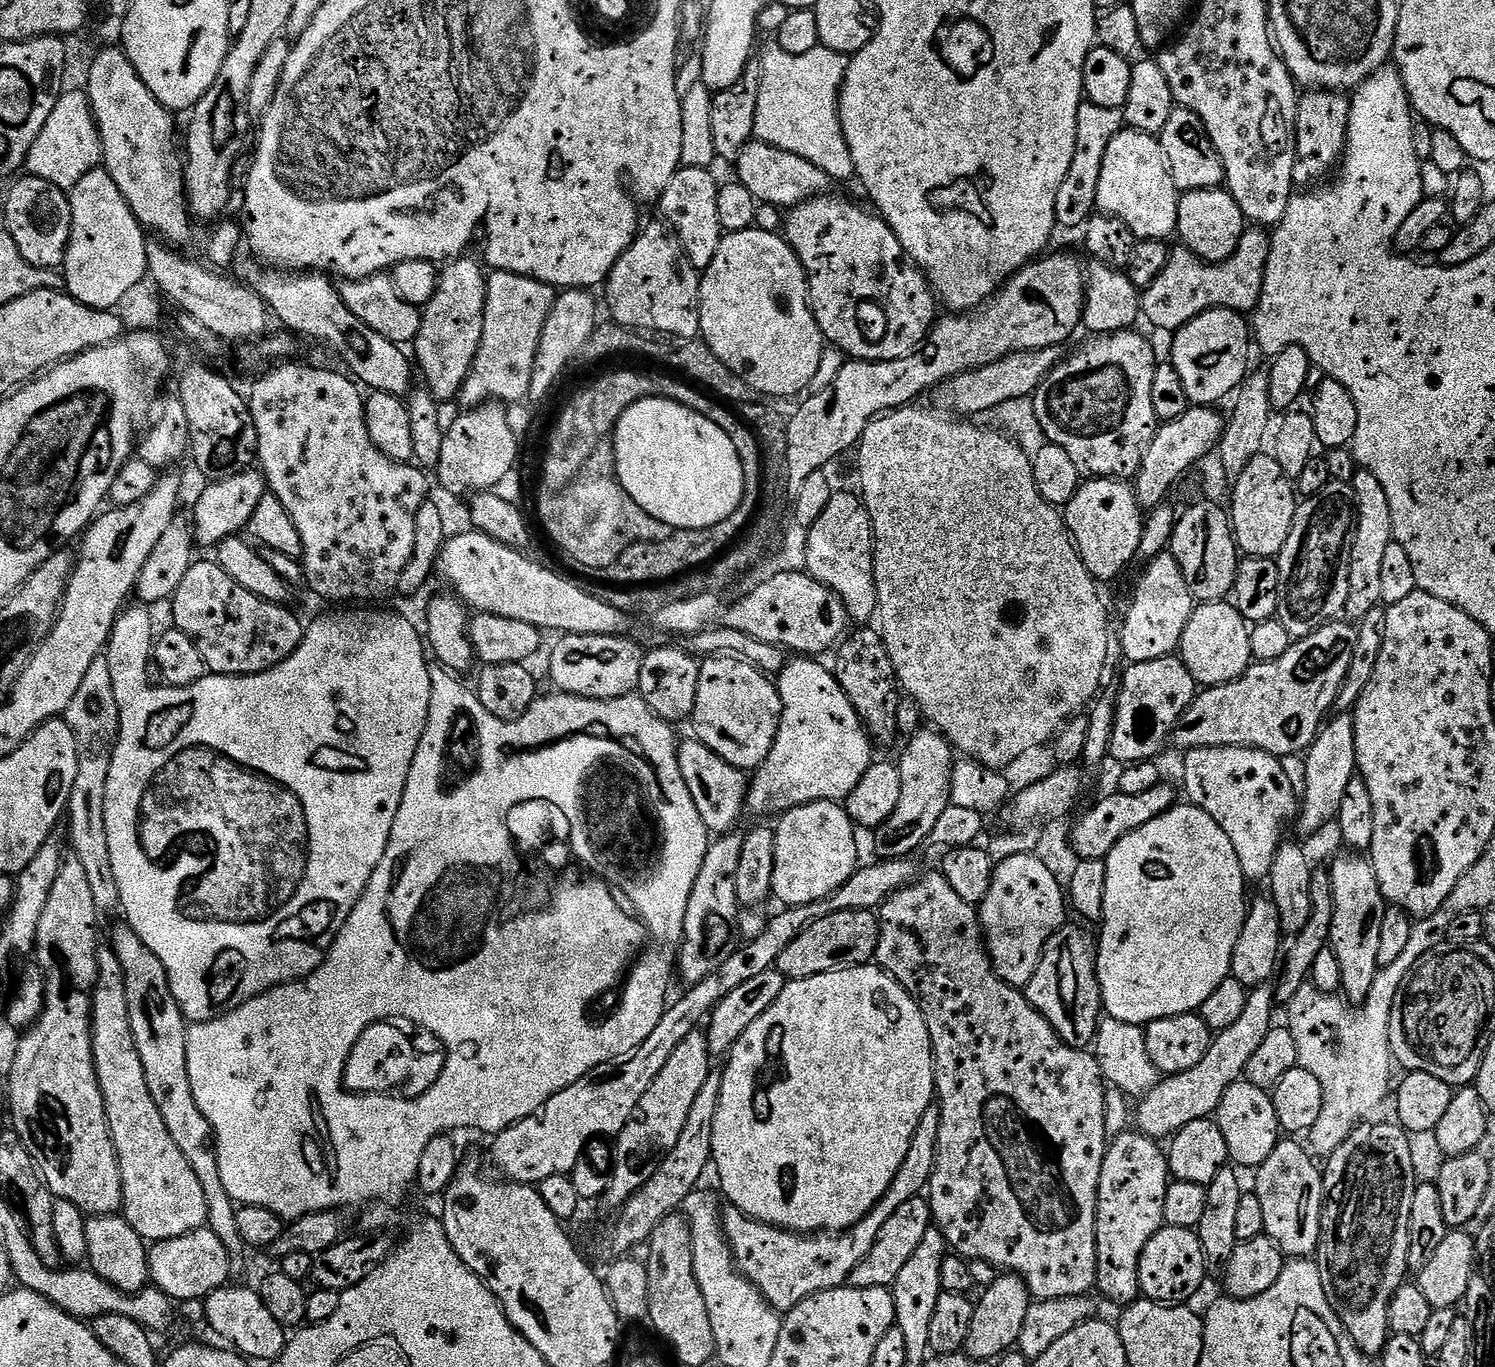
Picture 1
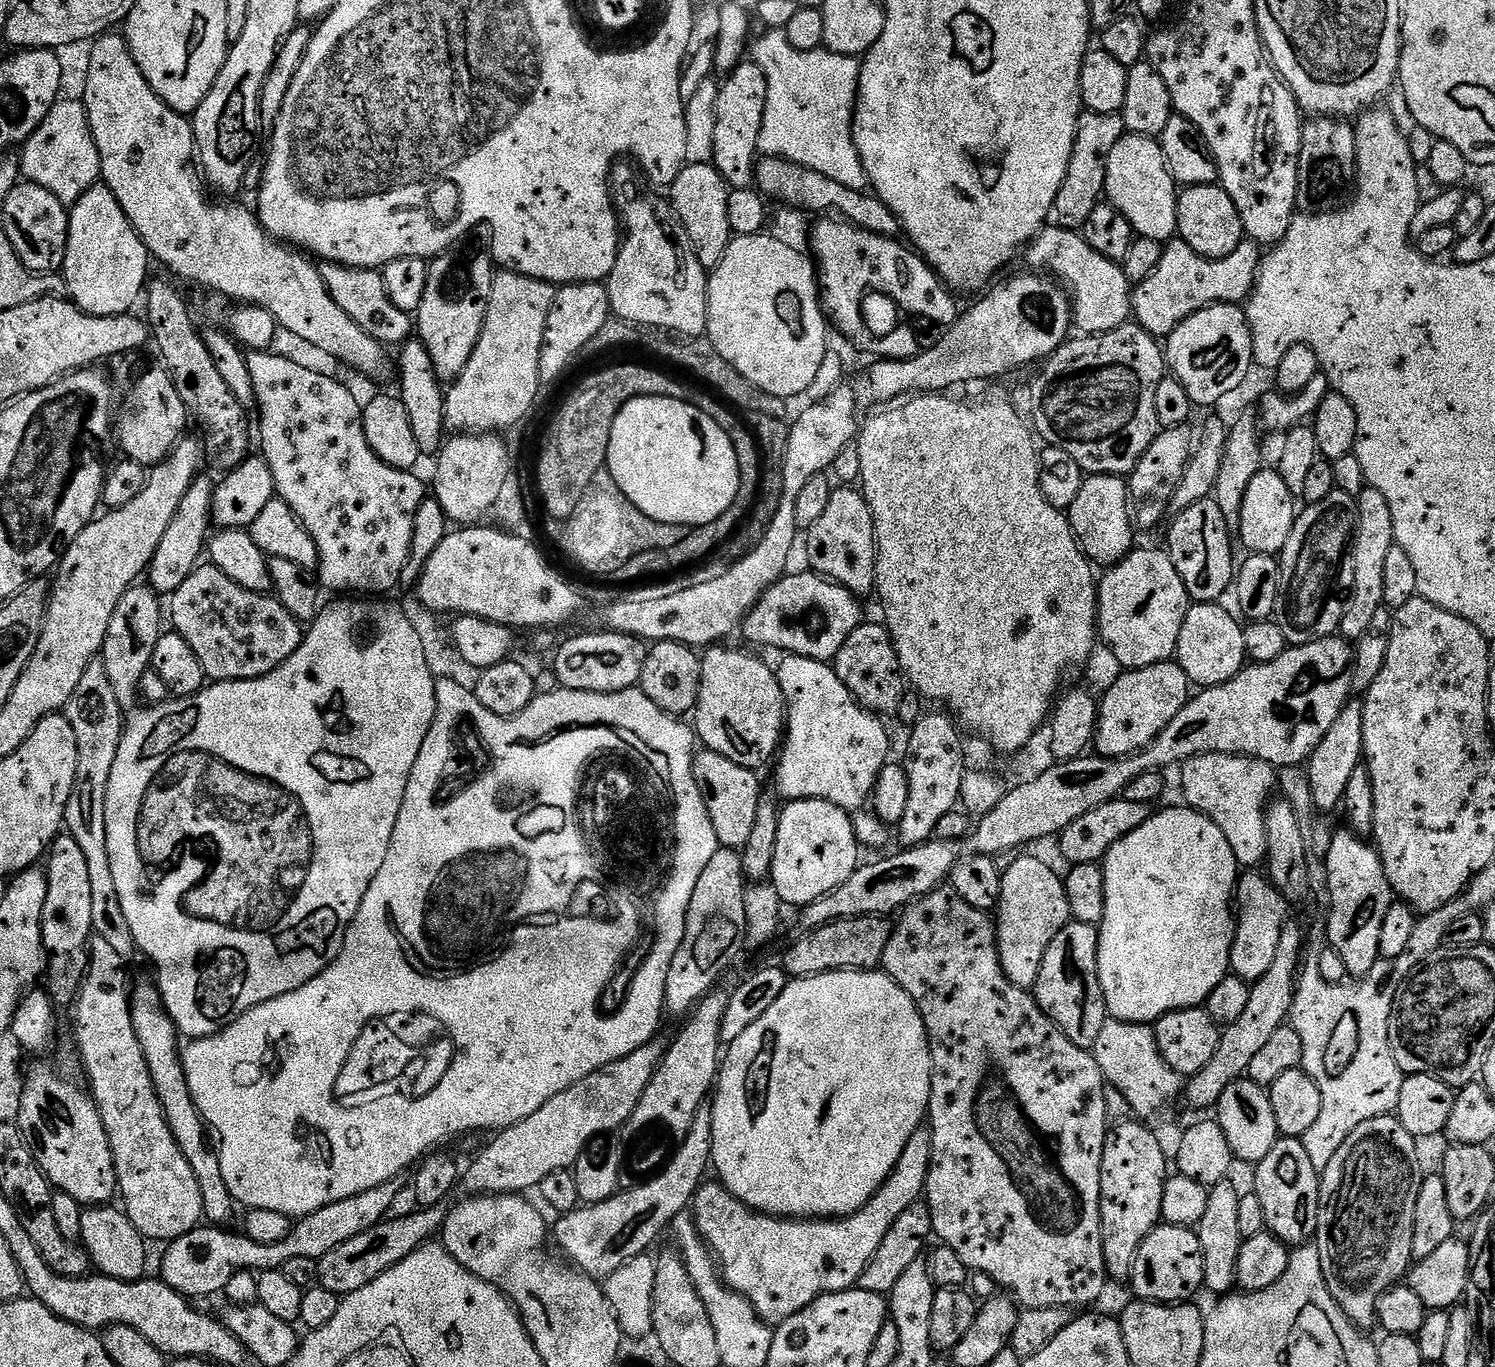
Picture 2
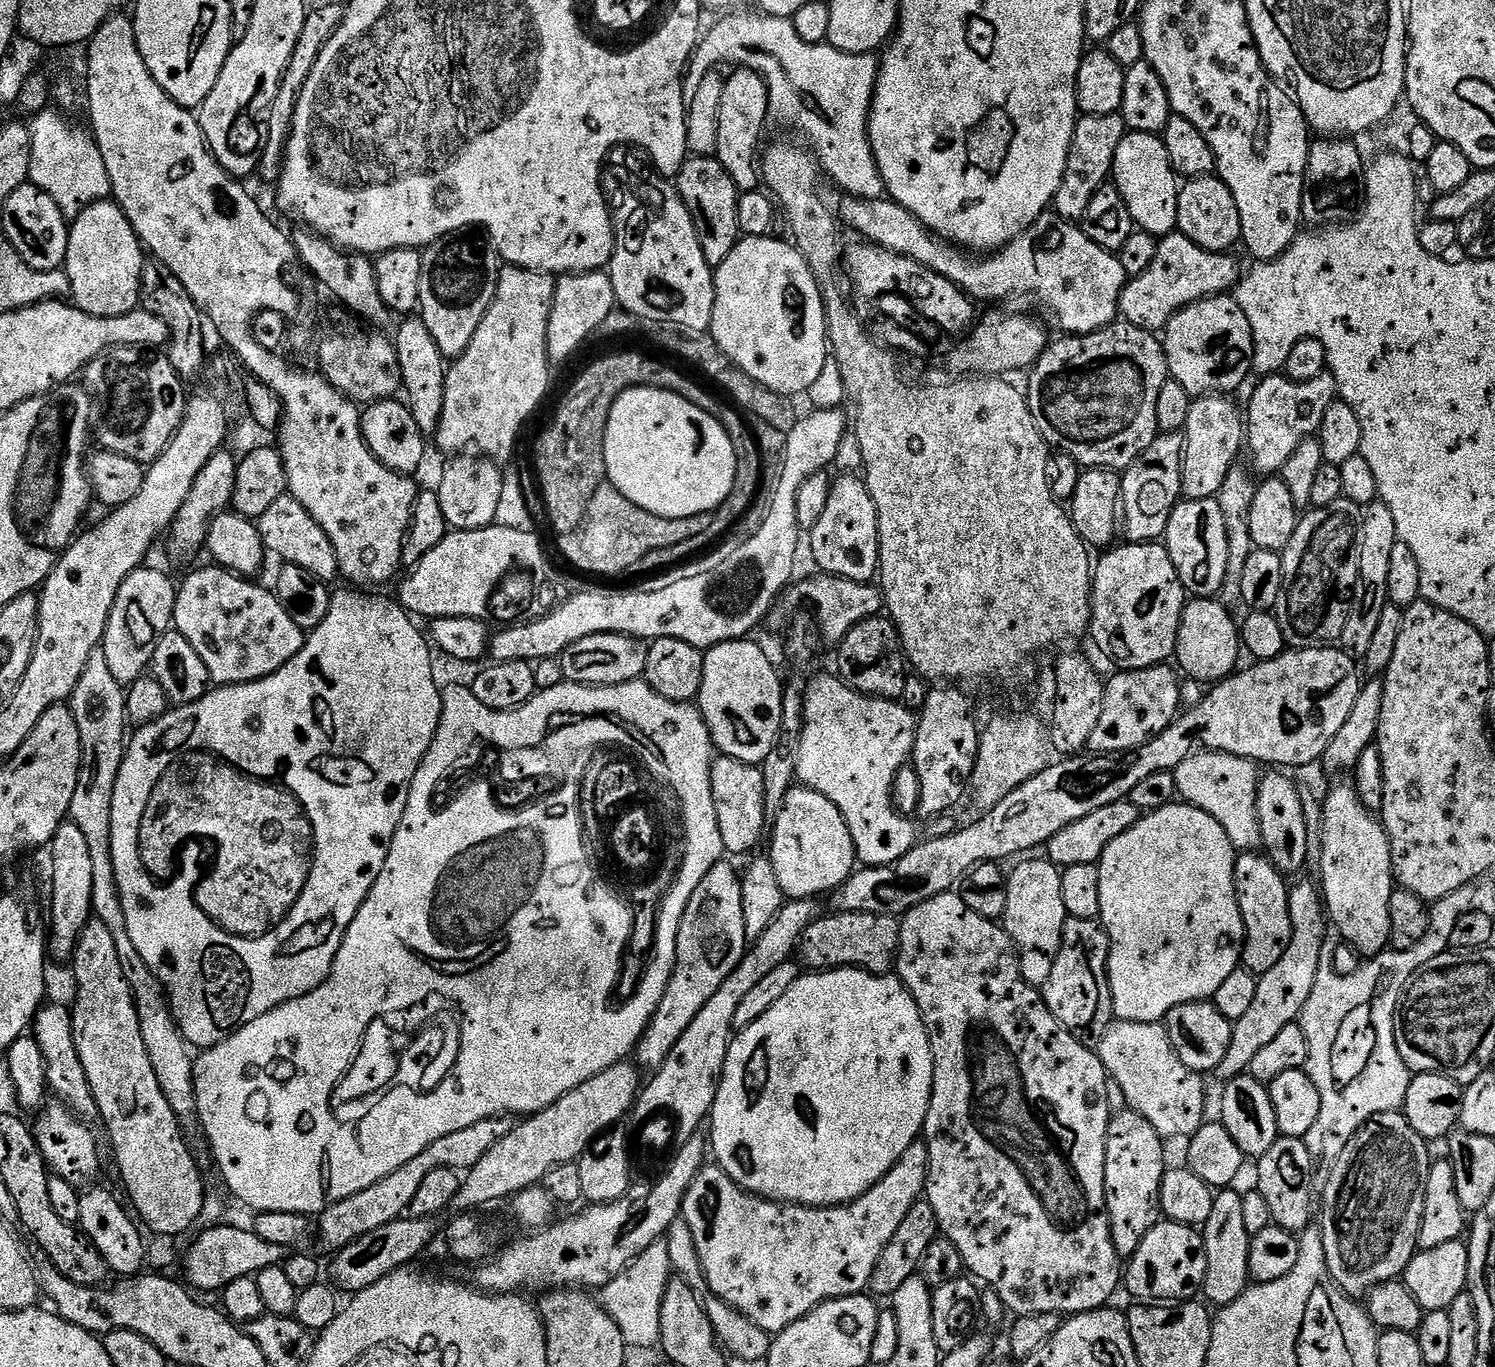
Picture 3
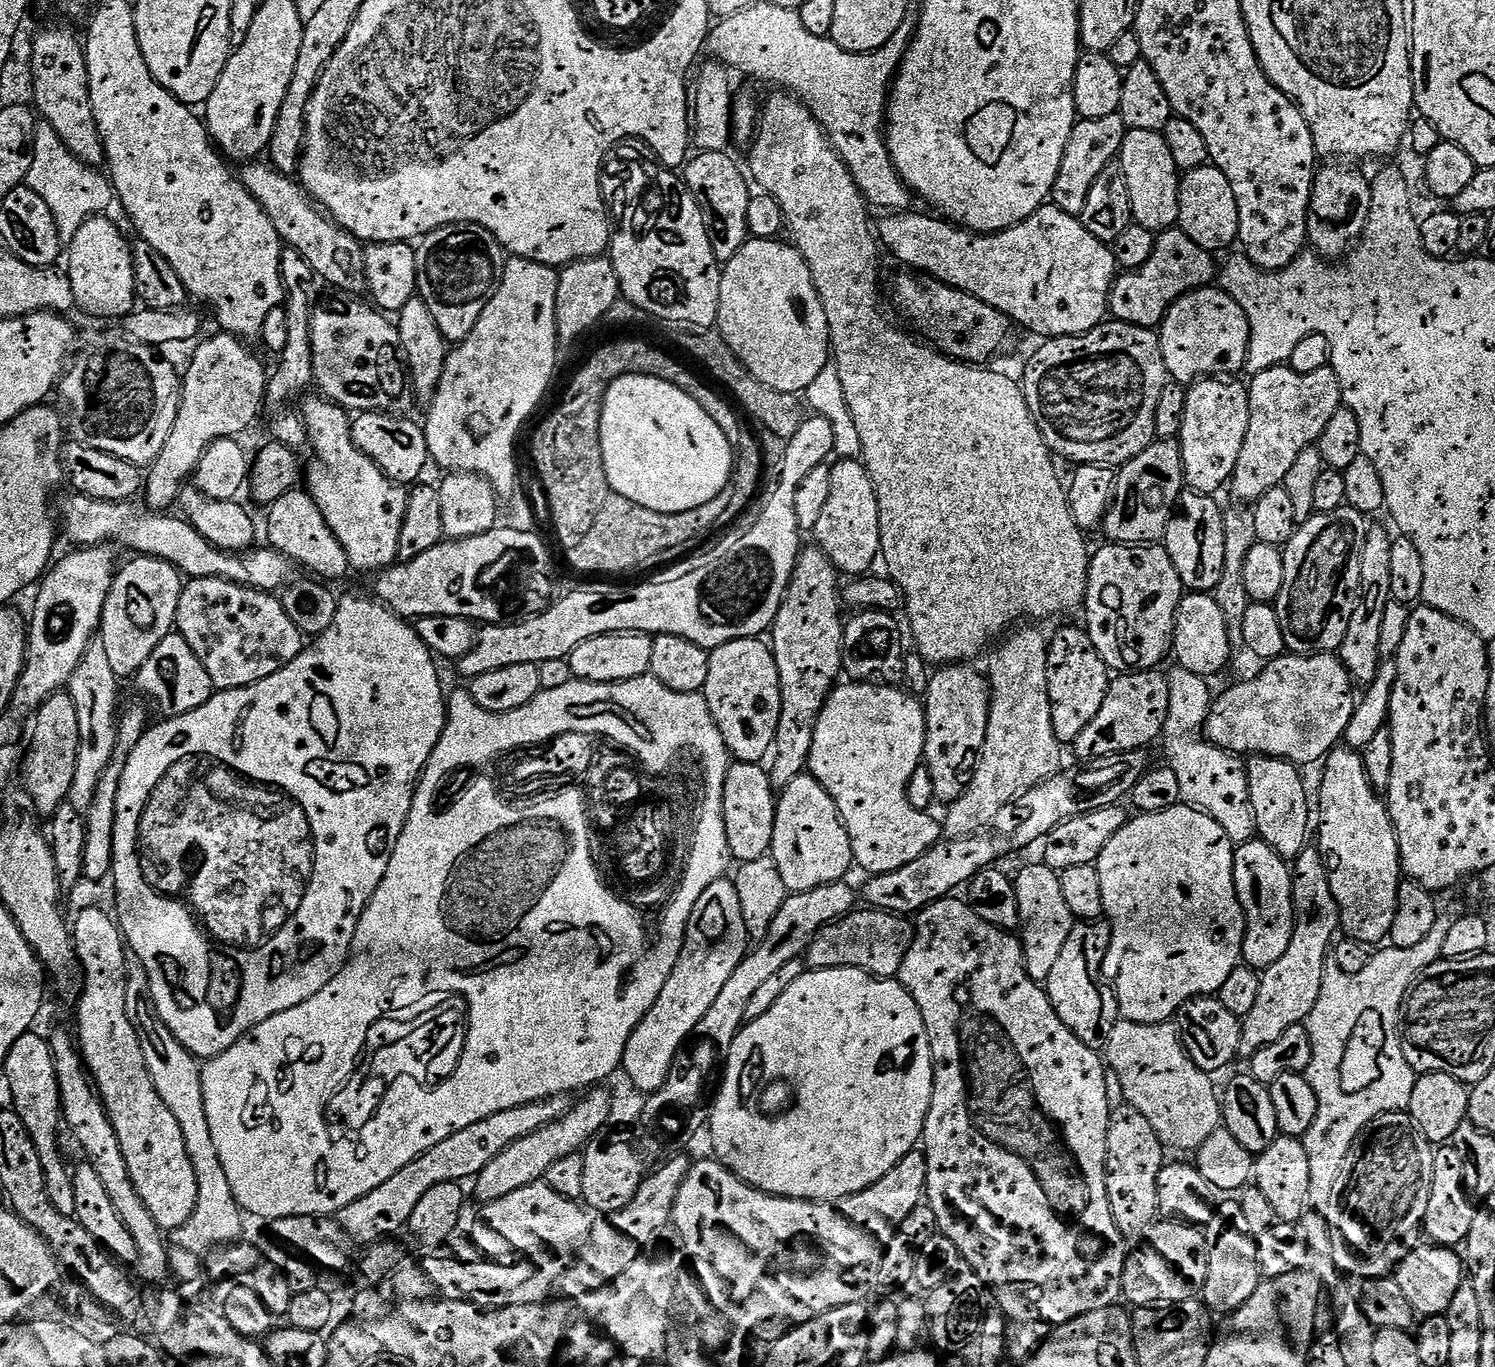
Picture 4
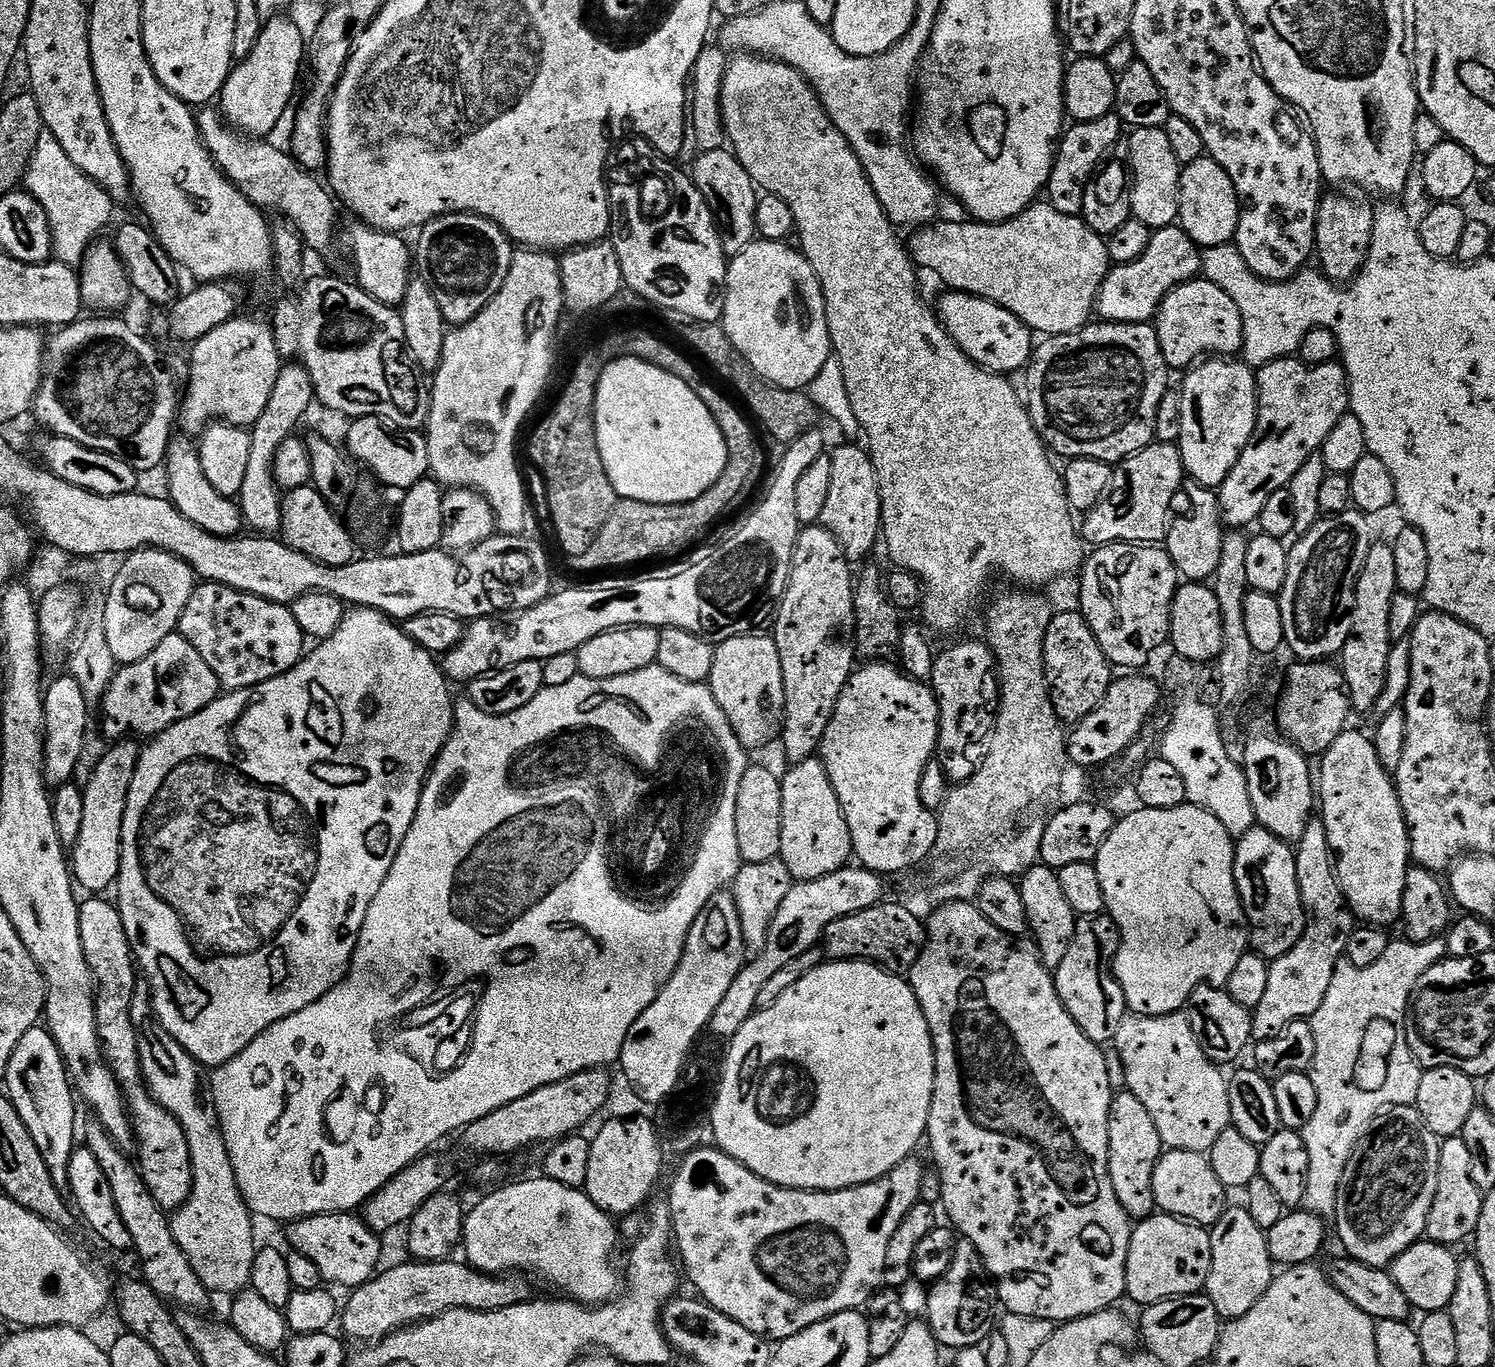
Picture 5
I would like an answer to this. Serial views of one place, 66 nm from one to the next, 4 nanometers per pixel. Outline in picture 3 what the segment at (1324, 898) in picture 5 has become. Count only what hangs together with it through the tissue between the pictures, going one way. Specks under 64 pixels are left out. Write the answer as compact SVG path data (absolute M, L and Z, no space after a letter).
M1312 879L1293 883L1288 890L1288 905L1292 923L1290 946L1286 946L1286 954L1282 954L1278 966L1257 979L1258 994L1254 994L1250 1011L1233 1023L1230 1050L1226 1050L1226 1058L1222 1058L1218 1069L1221 1081L1227 1082L1236 1076L1245 1075L1250 1062L1254 1062L1254 1057L1258 1055L1258 1050L1263 1050L1282 1031L1282 1026L1290 1026L1299 1021L1300 1012L1314 987L1319 950L1330 925L1317 881Z

